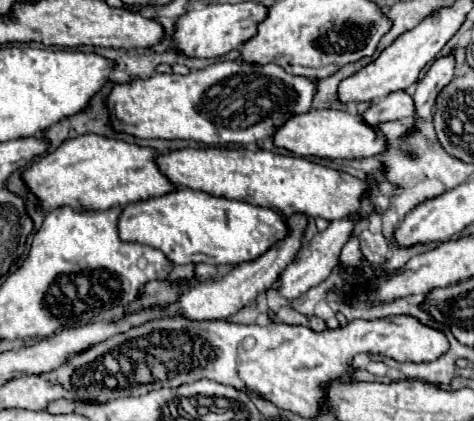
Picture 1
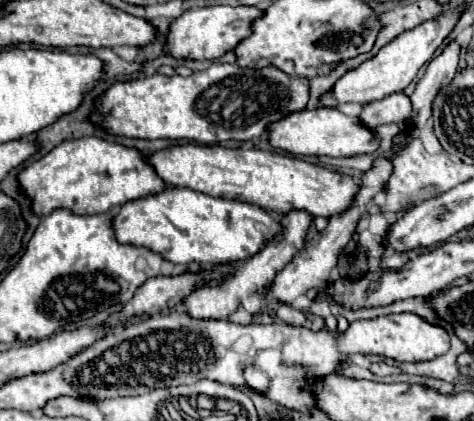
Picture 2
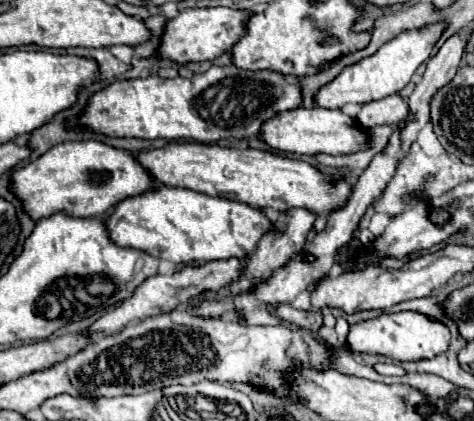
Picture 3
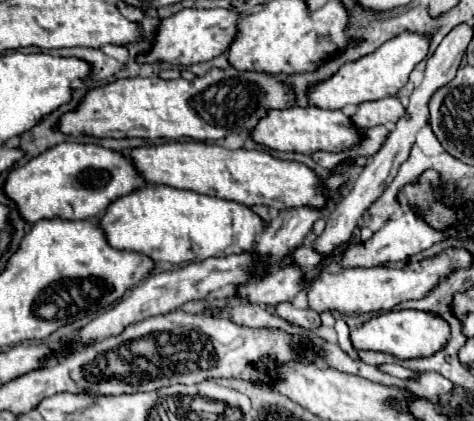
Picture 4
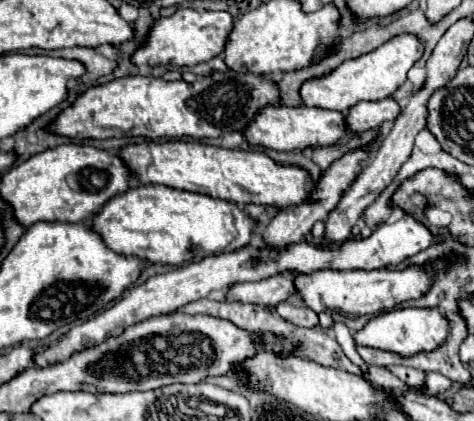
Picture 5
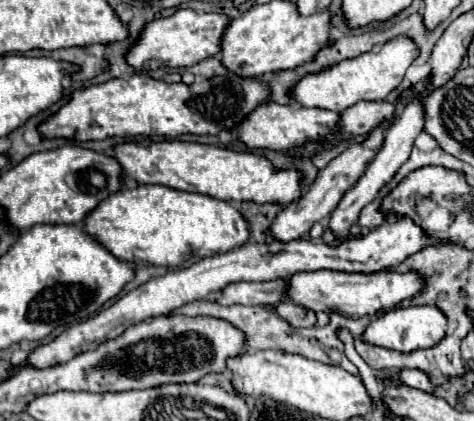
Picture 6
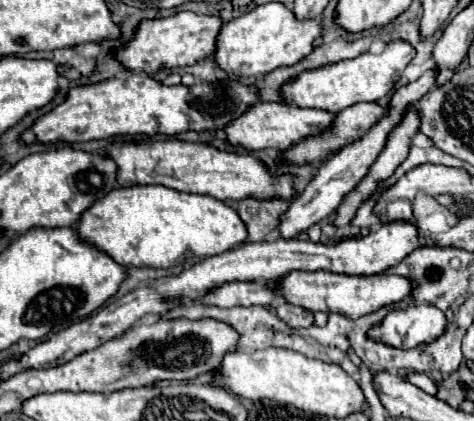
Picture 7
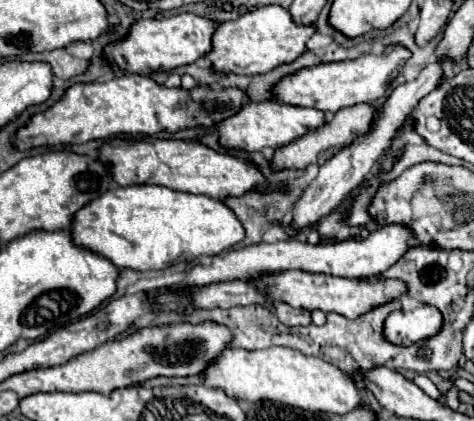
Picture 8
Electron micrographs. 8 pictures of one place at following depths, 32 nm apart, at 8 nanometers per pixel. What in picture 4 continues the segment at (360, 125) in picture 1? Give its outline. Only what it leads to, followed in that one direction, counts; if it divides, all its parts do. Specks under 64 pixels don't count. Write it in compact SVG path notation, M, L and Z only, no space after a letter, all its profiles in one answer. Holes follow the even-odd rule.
M318 106L310 108L288 108L288 110L270 110L266 118L262 118L252 134L252 138L272 150L280 152L344 152L360 142L360 134L352 120L342 114L342 110L324 110Z

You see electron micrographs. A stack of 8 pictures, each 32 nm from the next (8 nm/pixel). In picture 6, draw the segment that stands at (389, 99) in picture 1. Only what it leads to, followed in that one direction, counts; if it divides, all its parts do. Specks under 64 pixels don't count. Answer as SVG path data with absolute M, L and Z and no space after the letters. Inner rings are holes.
M358 102L350 106L340 120L340 132L346 136L368 134L384 120L392 122L396 116L394 102Z

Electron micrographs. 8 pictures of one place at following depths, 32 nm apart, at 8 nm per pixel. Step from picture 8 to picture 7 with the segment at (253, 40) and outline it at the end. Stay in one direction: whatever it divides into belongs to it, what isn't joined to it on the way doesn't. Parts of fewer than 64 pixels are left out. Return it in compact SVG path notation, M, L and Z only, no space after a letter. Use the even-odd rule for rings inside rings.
M268 2L234 18L222 26L216 40L216 62L226 72L236 76L260 78L280 66L292 66L304 60L314 50L314 40L322 36L322 18L296 20L290 6L282 2Z

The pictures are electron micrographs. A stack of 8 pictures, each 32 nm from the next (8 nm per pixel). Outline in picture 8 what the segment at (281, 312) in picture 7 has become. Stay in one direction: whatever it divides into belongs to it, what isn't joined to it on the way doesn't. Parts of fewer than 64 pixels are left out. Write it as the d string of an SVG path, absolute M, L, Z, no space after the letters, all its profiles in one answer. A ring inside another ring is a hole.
M280 302L276 306L276 316L282 324L286 326L308 326L312 322L310 312L308 310L300 310L300 308L292 308L290 304Z

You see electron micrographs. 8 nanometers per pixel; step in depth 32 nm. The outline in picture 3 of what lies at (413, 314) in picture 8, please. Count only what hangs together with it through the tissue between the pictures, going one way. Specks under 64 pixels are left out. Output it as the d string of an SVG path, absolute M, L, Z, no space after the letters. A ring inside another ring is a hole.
M398 312L398 314L382 314L378 318L352 324L346 336L346 344L338 348L350 353L395 357L396 361L405 362L438 356L448 350L448 344L450 344L450 332L442 322L432 322L430 318L418 312Z

